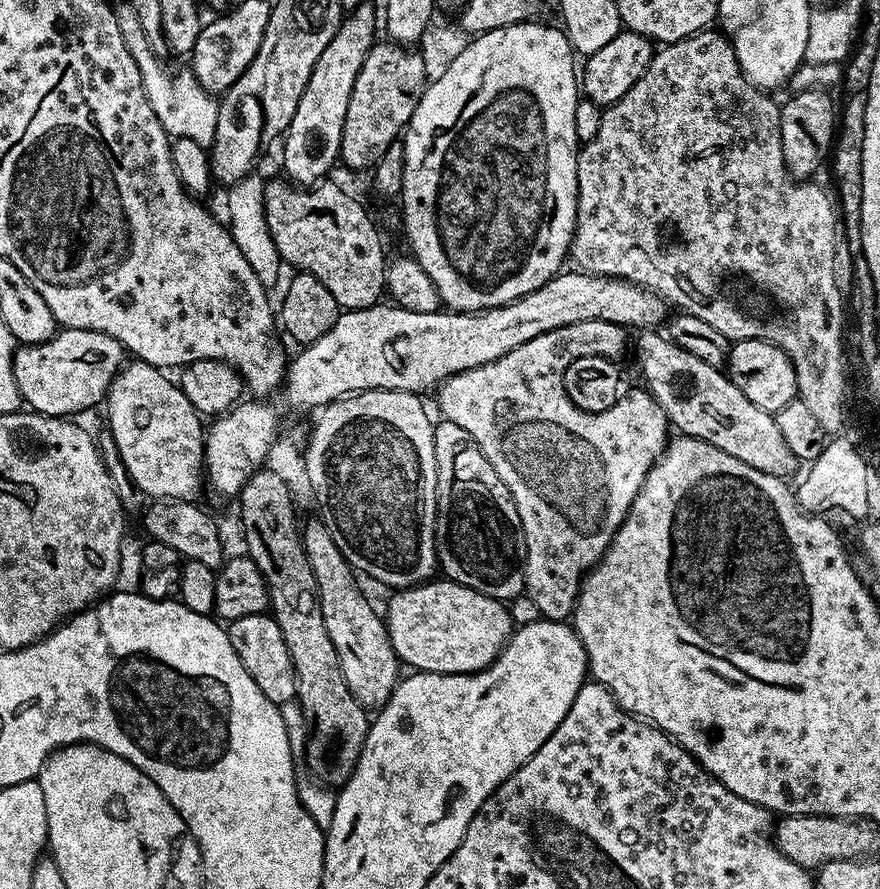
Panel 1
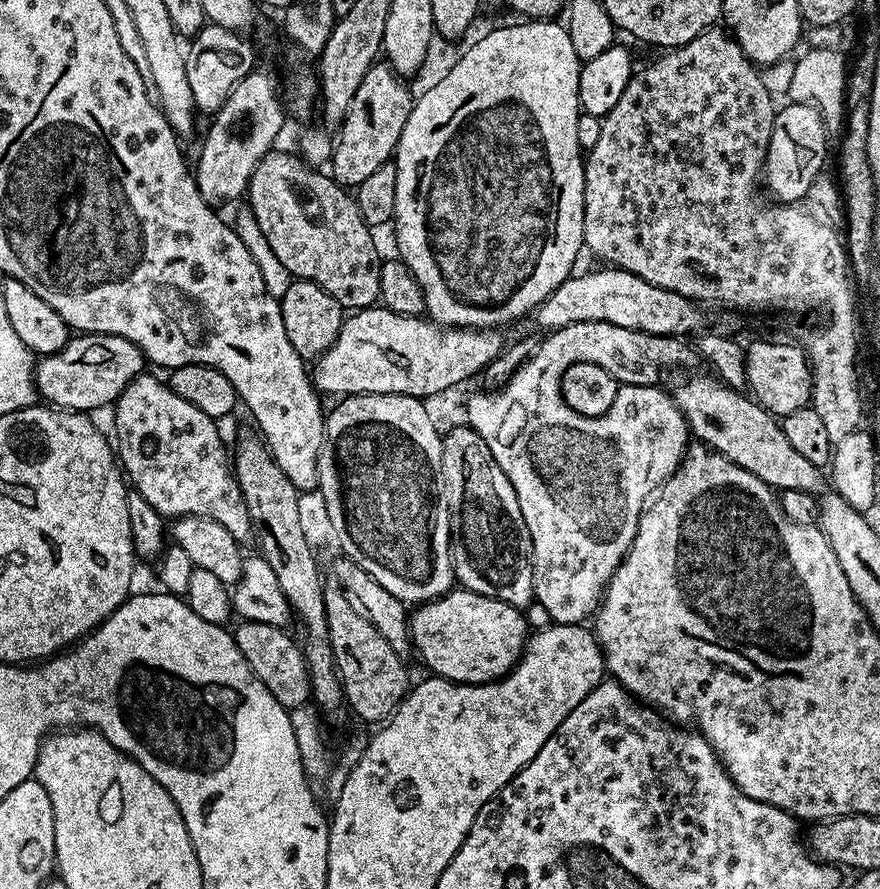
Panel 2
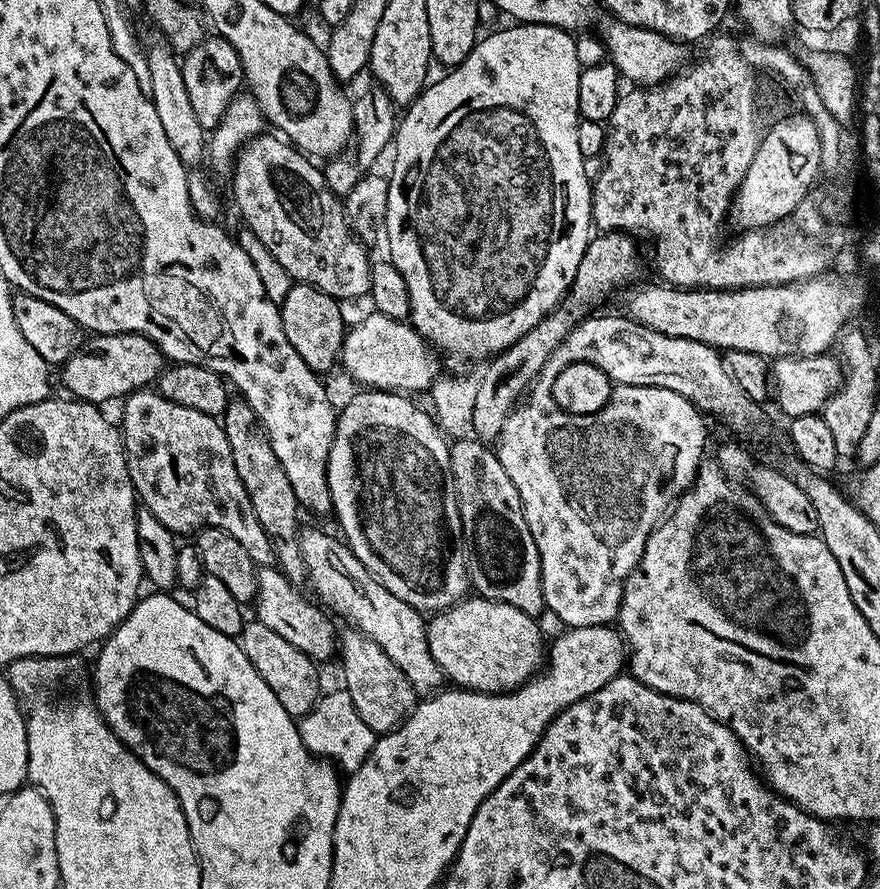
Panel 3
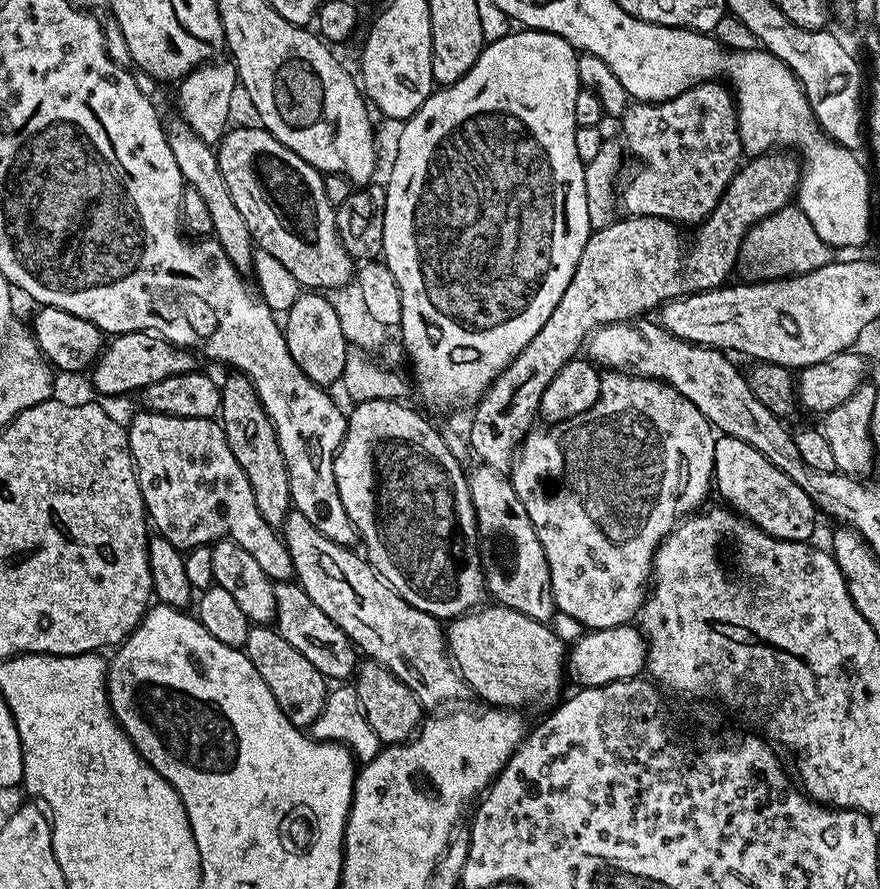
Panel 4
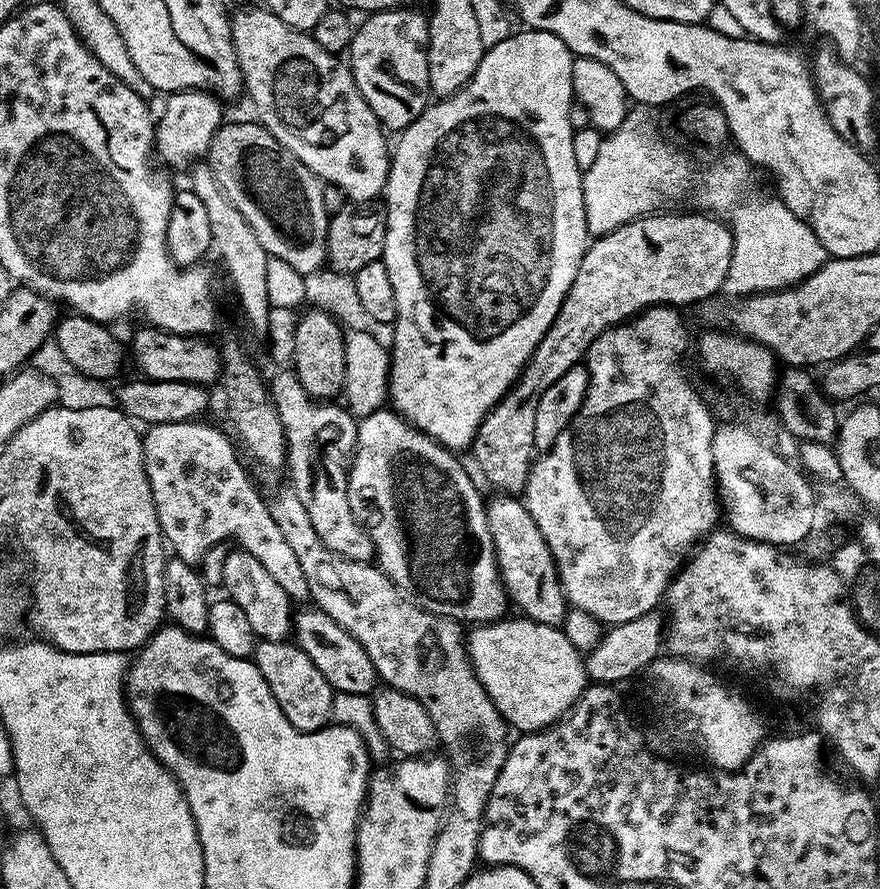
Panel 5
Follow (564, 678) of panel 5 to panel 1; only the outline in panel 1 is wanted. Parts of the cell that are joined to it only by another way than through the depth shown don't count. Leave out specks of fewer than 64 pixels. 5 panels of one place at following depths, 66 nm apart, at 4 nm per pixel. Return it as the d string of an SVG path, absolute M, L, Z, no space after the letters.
M433 578L425 583L416 585L415 588L401 588L393 591L392 596L388 600L388 612L386 611L386 623L388 625L388 637L394 650L396 657L400 659L401 665L407 666L409 669L417 672L441 672L442 674L462 674L463 672L477 672L486 666L490 666L498 658L498 654L503 650L504 645L508 643L508 639L512 636L514 625L512 622L512 614L509 605L503 600L495 600L486 594L482 594L478 590L470 590L470 586L462 586L457 580L449 580L447 578Z

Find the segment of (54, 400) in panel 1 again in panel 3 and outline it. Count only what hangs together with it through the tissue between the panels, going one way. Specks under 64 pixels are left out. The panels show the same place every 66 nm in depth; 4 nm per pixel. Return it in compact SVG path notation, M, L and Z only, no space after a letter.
M110 332L96 334L85 339L75 354L62 366L64 372L64 384L69 388L71 395L77 400L83 400L85 404L104 406L107 400L123 401L131 392L139 392L147 389L151 382L159 381L161 372L166 367L166 357L160 353L160 348L150 338L146 338L137 332Z

